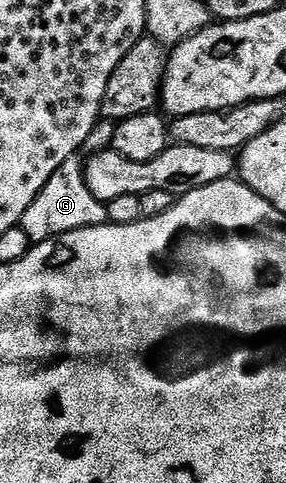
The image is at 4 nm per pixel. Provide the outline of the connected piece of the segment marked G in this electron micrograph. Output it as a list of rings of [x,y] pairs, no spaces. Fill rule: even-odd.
[[[73,155],[66,160],[61,170],[57,170],[57,174],[53,174],[53,178],[45,182],[41,194],[33,198],[33,206],[25,210],[21,226],[25,234],[29,234],[32,244],[40,244],[61,234],[69,234],[69,230],[81,230],[108,223],[107,205],[93,198],[93,194],[89,194],[89,186],[85,186],[83,173],[84,161],[79,159],[78,155]]]

